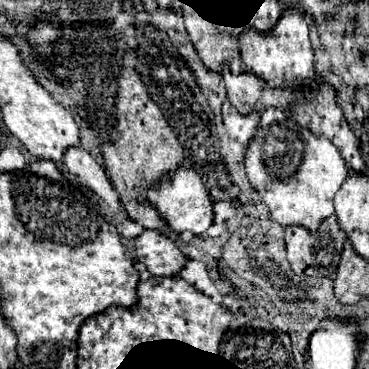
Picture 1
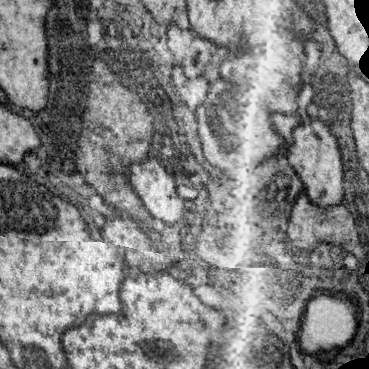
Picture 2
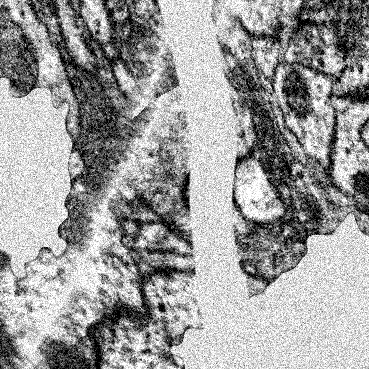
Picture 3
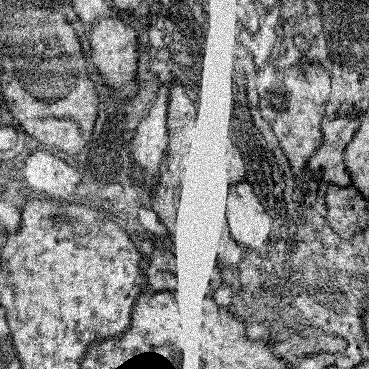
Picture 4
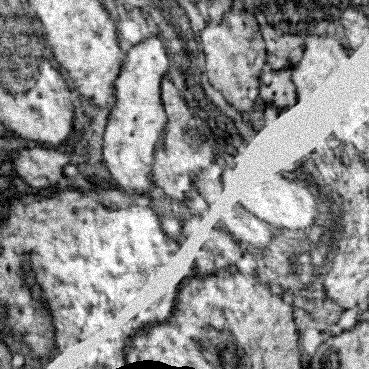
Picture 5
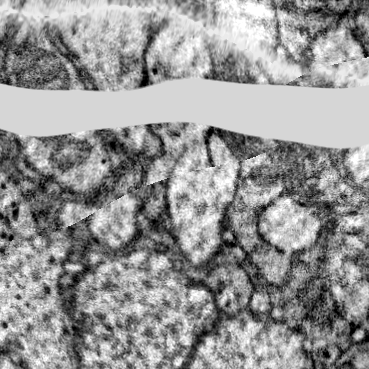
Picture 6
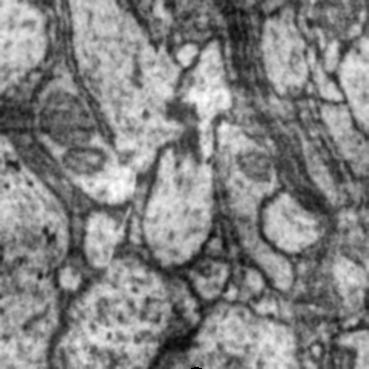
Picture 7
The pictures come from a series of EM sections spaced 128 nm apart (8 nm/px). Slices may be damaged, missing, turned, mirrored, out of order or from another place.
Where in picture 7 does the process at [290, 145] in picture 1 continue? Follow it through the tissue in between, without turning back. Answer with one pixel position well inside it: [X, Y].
[283, 47]

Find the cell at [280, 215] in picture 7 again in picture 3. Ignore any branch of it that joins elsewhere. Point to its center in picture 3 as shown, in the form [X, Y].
[259, 201]

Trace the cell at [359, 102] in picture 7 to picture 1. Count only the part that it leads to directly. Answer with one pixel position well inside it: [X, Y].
[361, 212]

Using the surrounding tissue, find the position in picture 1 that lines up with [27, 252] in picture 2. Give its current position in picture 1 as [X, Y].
[51, 258]

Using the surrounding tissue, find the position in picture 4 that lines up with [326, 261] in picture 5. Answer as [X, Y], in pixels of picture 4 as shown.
[304, 281]

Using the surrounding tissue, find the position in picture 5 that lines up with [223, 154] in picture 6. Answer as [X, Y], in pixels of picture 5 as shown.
[183, 109]

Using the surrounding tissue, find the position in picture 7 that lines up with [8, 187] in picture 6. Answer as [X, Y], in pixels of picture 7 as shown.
[21, 175]

